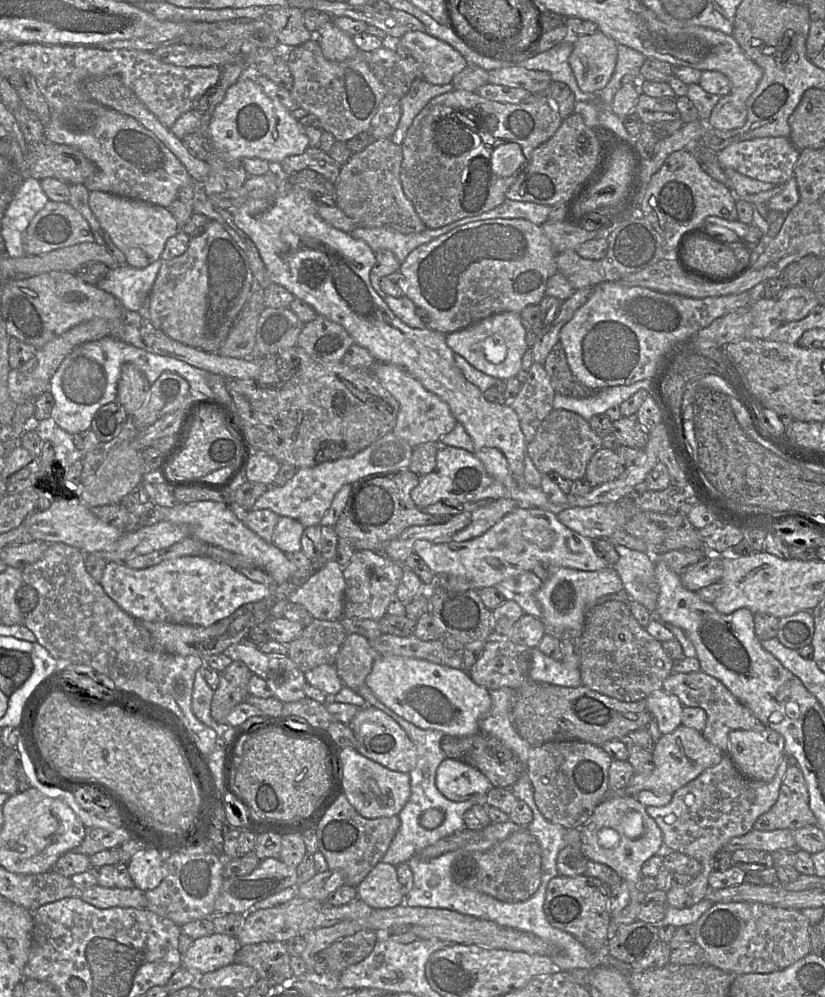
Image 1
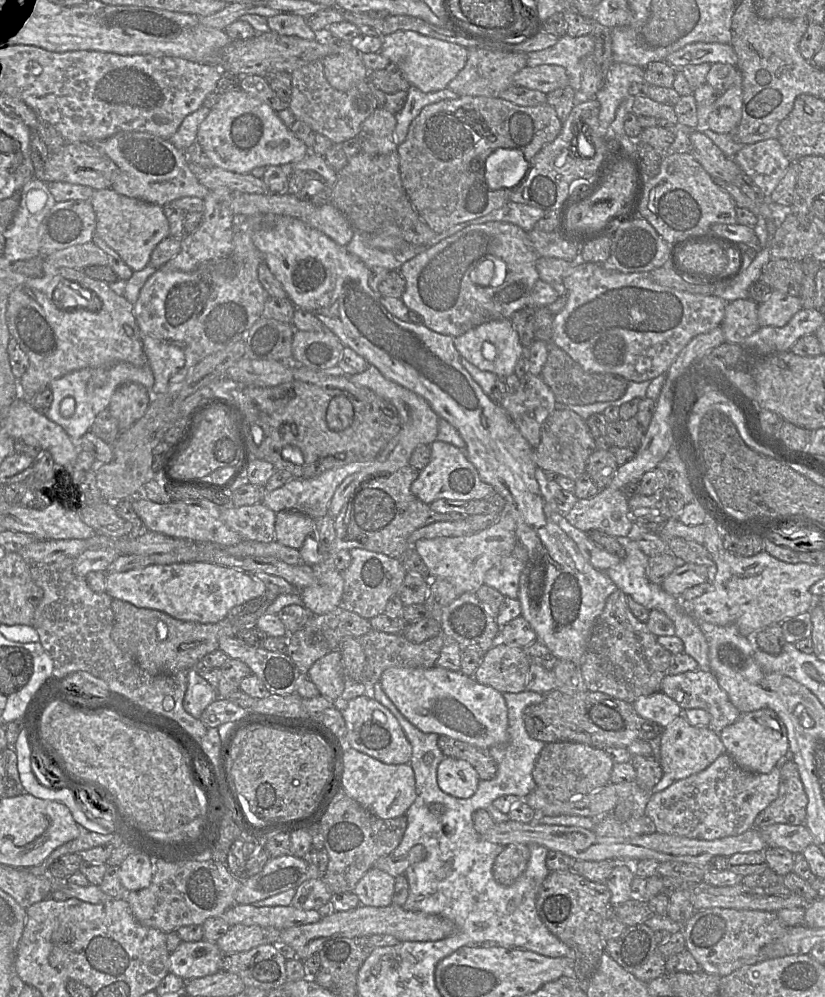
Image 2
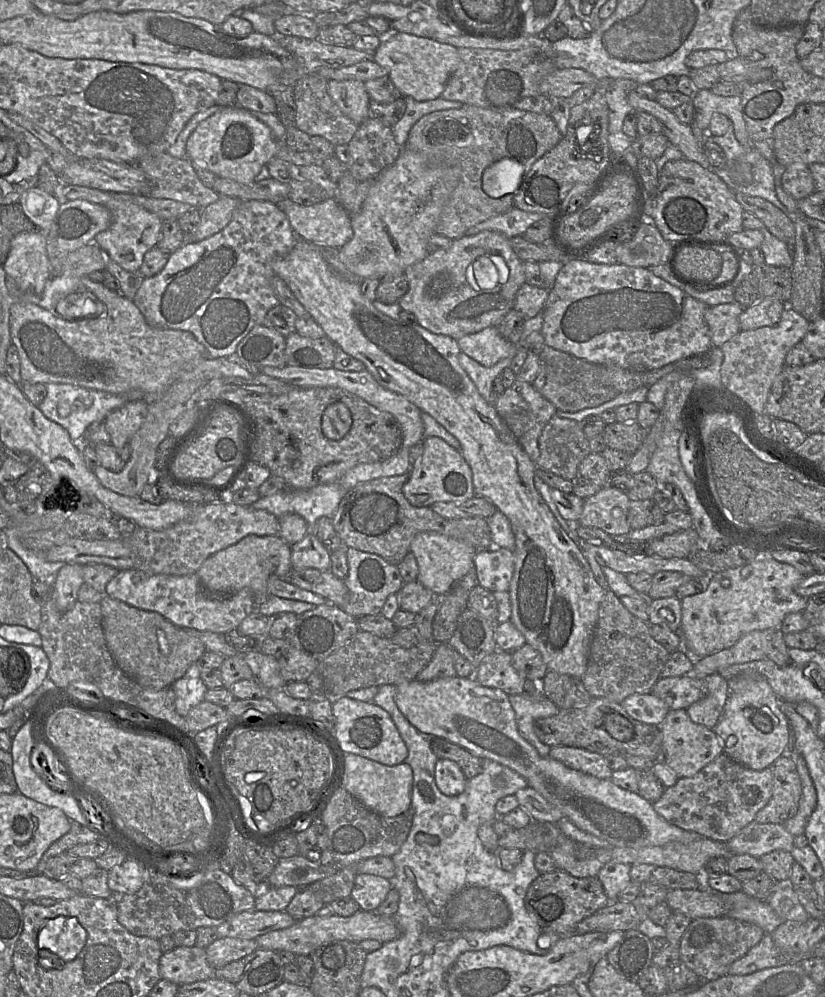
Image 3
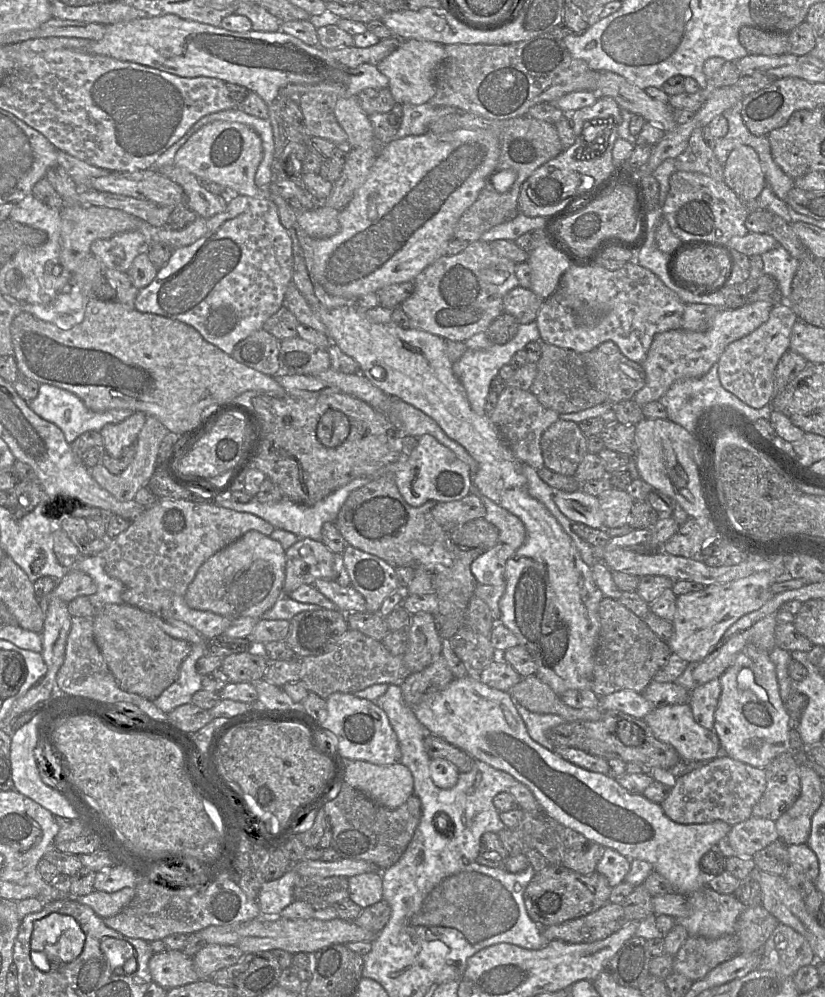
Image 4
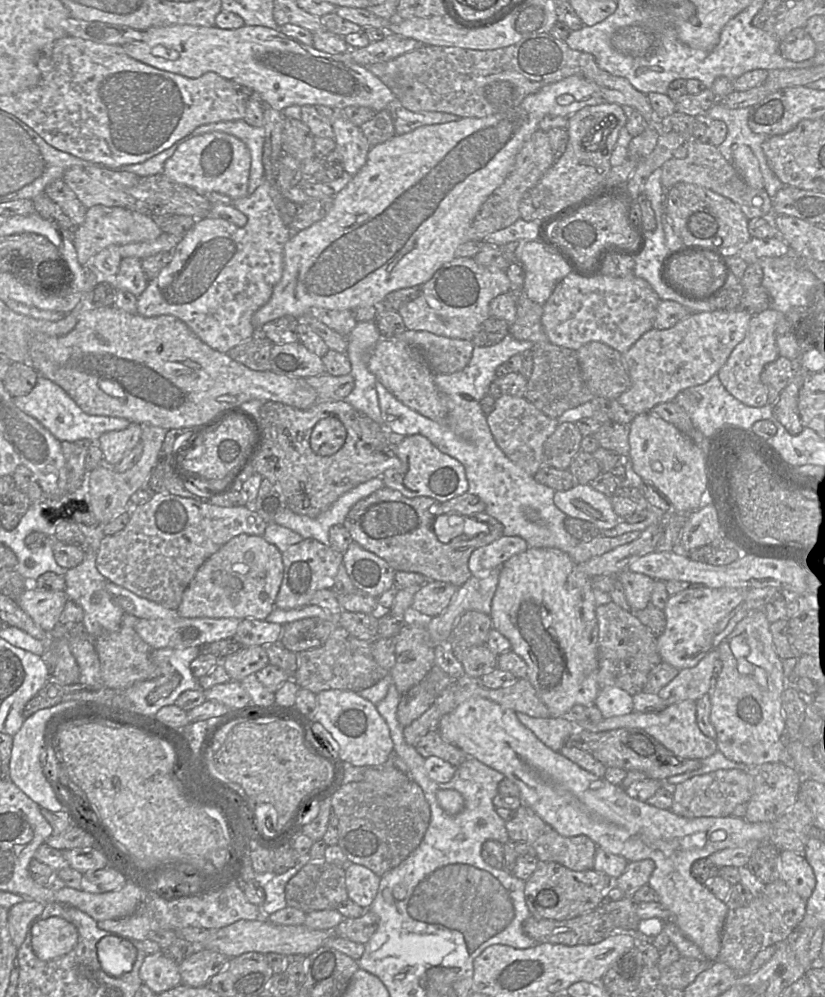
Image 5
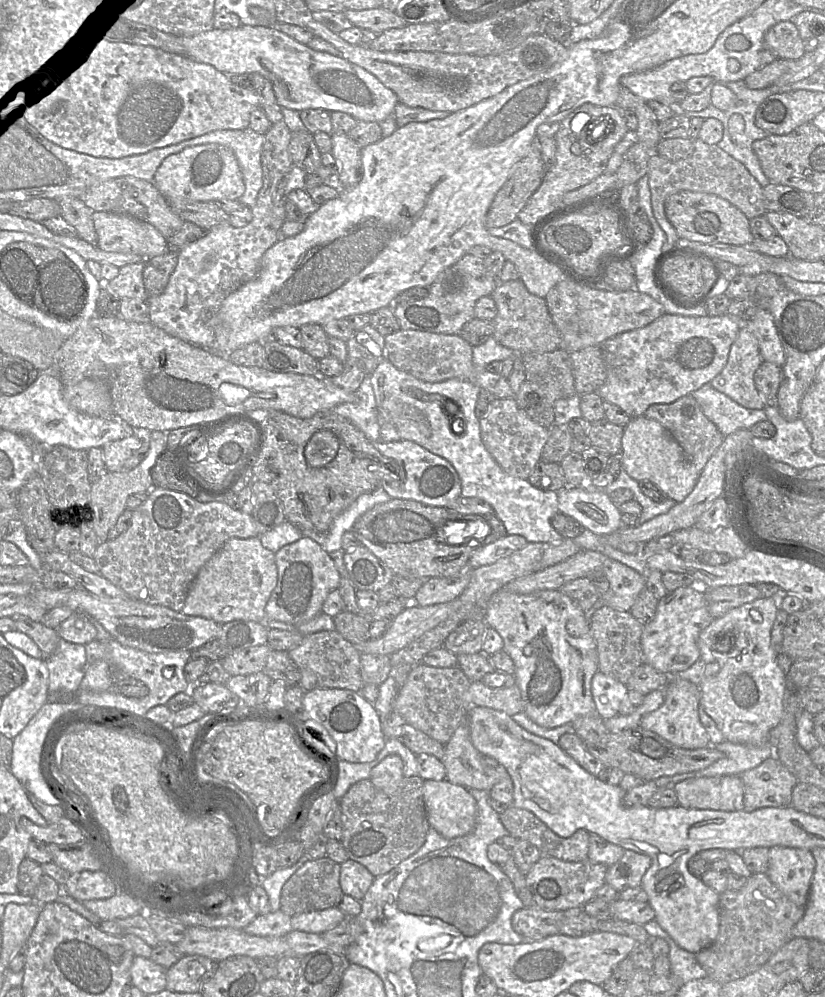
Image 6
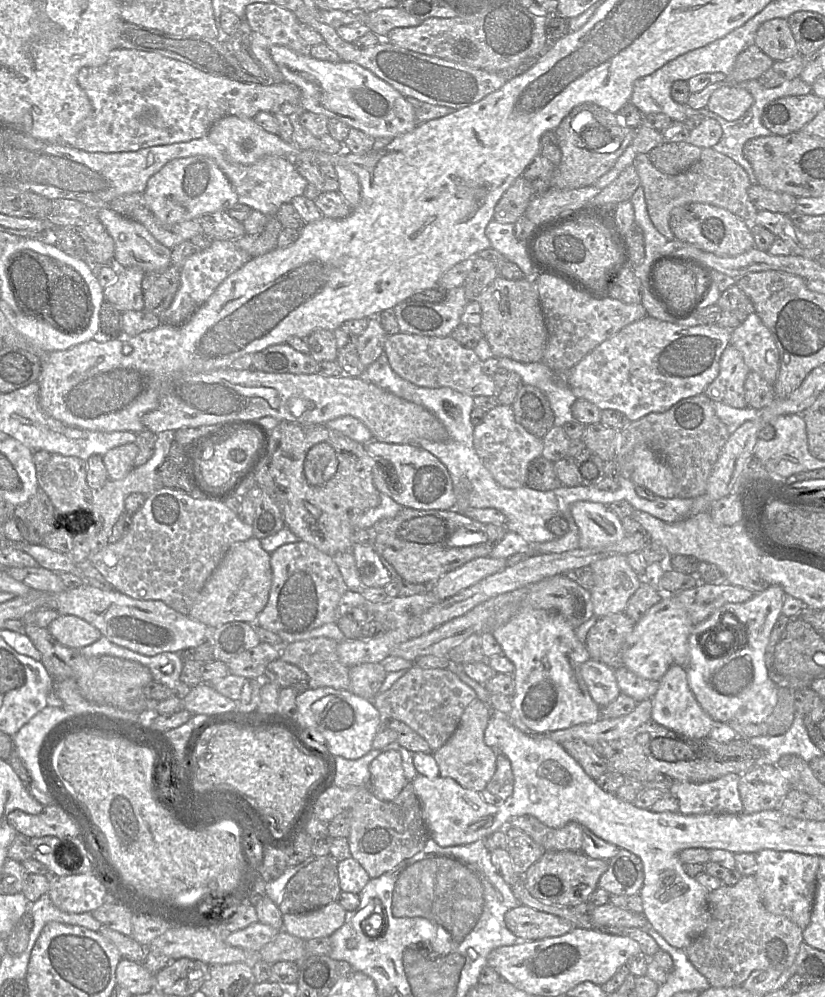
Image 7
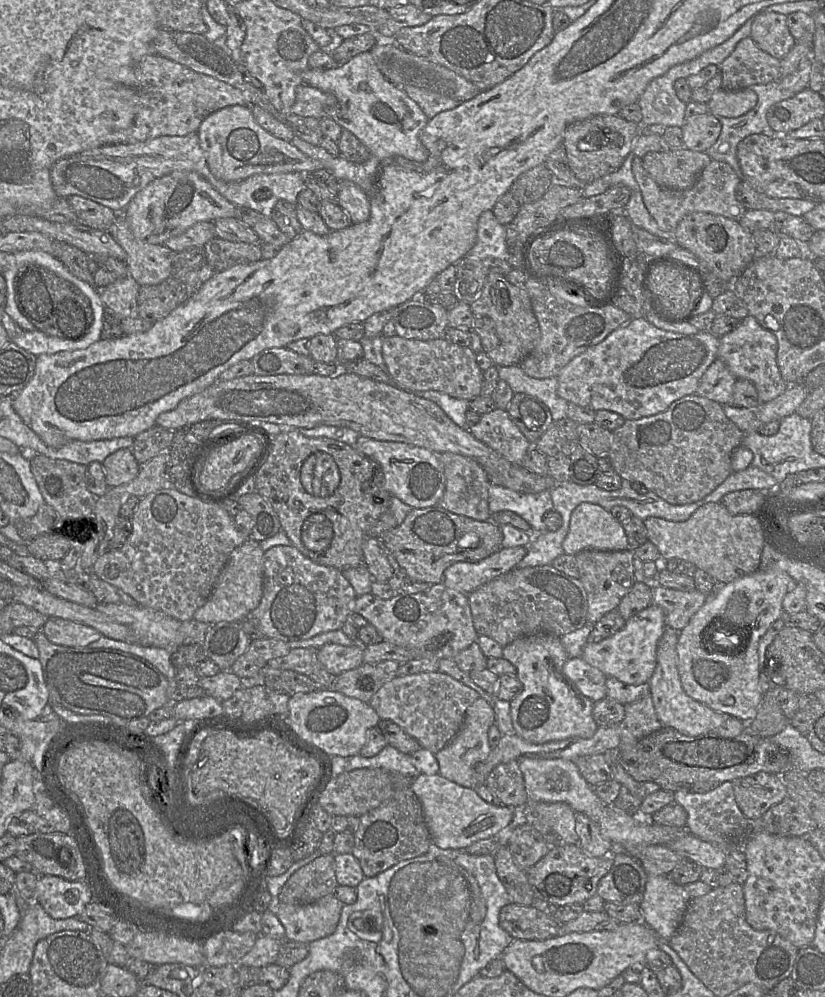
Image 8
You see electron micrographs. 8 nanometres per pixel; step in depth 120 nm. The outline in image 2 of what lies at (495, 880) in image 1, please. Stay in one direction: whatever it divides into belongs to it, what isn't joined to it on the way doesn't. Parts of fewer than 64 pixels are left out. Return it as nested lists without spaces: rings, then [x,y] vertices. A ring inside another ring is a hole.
[[[510,844],[496,857],[493,864],[493,877],[501,885],[509,886],[526,870],[530,859],[529,846]]]

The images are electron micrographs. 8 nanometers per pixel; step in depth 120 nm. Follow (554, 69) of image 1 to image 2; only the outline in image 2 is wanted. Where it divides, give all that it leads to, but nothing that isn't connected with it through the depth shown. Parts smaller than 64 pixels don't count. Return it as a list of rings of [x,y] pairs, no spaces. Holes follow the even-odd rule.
[[[565,34],[553,46],[527,53],[527,66],[543,64],[562,66],[566,70],[569,86],[577,92],[581,88],[582,59],[592,54],[594,47],[595,41],[591,34],[579,37]]]

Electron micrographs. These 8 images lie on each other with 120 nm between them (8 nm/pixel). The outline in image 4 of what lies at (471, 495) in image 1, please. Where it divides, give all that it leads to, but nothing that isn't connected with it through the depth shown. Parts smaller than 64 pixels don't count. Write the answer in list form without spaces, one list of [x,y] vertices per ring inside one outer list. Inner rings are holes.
[[[428,434],[420,436],[412,453],[408,457],[403,457],[403,468],[394,473],[394,479],[404,500],[413,507],[421,506],[429,500],[456,501],[471,493],[469,466]]]

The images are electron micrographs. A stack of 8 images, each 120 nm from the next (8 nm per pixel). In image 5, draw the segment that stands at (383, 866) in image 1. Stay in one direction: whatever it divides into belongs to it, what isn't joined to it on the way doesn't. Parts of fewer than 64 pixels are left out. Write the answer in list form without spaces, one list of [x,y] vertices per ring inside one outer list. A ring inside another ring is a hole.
[[[354,863],[345,866],[348,898],[364,909],[369,909],[376,897],[380,880],[380,876],[365,866]]]

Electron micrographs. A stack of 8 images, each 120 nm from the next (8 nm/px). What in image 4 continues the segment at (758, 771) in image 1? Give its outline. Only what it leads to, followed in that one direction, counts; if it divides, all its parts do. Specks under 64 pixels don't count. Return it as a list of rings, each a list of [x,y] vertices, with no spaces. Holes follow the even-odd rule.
[[[747,644],[734,663],[719,677],[721,695],[714,714],[714,728],[722,753],[755,768],[765,768],[778,755],[790,751],[790,716],[781,700],[776,668],[769,653]]]

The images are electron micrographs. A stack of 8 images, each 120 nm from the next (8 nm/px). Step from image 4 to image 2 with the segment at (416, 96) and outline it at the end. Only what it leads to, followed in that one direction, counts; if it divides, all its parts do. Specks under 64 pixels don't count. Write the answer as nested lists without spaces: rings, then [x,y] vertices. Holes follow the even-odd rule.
[[[399,30],[383,35],[380,53],[399,67],[410,85],[429,93],[447,88],[449,82],[465,66],[468,49],[415,31]]]

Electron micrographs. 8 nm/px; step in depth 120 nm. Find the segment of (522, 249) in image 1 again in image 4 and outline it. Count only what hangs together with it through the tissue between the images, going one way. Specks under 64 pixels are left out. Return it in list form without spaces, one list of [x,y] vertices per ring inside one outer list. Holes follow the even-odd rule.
[[[485,241],[470,242],[459,254],[442,256],[420,272],[413,281],[414,291],[400,308],[410,320],[410,328],[437,335],[444,340],[464,342],[473,335],[486,332],[490,323],[503,313],[503,298],[519,286],[515,274],[516,263],[499,256]]]

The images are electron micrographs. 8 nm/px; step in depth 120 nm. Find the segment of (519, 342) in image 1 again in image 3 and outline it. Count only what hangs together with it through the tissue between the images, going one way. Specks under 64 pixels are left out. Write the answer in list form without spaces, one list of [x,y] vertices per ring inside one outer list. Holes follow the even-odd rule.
[[[496,326],[465,335],[457,340],[457,344],[463,353],[485,367],[514,357],[517,352],[517,346],[503,338]]]

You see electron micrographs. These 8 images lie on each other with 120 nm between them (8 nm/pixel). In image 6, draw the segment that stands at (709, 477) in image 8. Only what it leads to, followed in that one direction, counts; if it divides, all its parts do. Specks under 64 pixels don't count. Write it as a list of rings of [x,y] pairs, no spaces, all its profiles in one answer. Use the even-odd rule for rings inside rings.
[[[686,395],[670,404],[653,404],[645,411],[644,416],[658,421],[667,429],[683,449],[686,459],[701,472],[711,456],[722,444],[724,436],[717,426],[702,412],[692,395]]]

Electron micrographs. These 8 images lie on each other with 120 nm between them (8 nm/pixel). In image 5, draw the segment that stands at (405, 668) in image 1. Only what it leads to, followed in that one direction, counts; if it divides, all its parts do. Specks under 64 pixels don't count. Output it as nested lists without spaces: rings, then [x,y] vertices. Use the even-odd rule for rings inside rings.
[[[471,697],[462,702],[453,711],[440,718],[437,730],[444,741],[514,782],[520,789],[521,803],[530,807],[560,835],[564,837],[585,835],[597,847],[622,856],[628,862],[651,859],[655,867],[648,884],[658,894],[659,902],[670,911],[672,920],[684,935],[699,947],[706,959],[711,962],[716,961],[728,906],[692,875],[692,864],[725,848],[744,846],[753,840],[770,841],[773,823],[749,822],[745,818],[734,816],[690,819],[678,816],[669,809],[660,809],[632,798],[621,785],[614,785],[604,777],[582,769],[559,752],[548,748],[519,721],[515,711],[486,698]]]

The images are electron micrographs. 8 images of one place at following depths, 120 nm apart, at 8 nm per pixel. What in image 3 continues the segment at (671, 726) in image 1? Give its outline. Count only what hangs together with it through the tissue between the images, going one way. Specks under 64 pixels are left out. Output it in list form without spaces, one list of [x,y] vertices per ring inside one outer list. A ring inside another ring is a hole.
[[[632,694],[620,703],[635,720],[660,726],[670,708],[662,699],[653,694]]]

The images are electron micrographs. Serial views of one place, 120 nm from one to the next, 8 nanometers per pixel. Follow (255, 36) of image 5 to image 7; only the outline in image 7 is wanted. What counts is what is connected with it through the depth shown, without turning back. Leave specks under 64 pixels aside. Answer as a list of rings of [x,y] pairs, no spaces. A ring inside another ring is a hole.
[[[272,46],[269,53],[279,68],[284,82],[296,85],[305,112],[322,114],[346,123],[369,136],[395,138],[416,127],[415,111],[393,86],[367,68],[354,62],[330,62],[301,54],[285,46]]]

